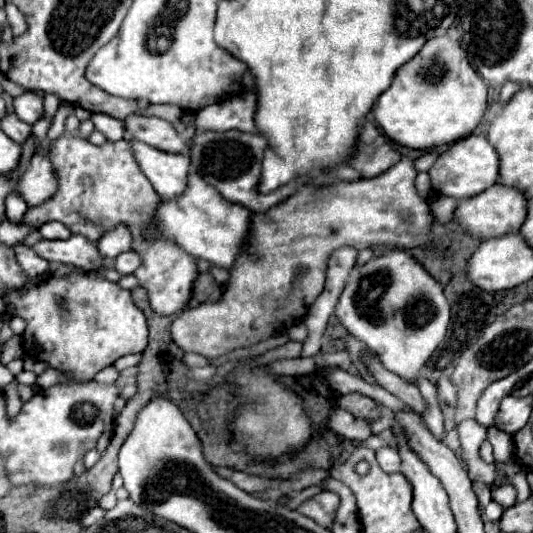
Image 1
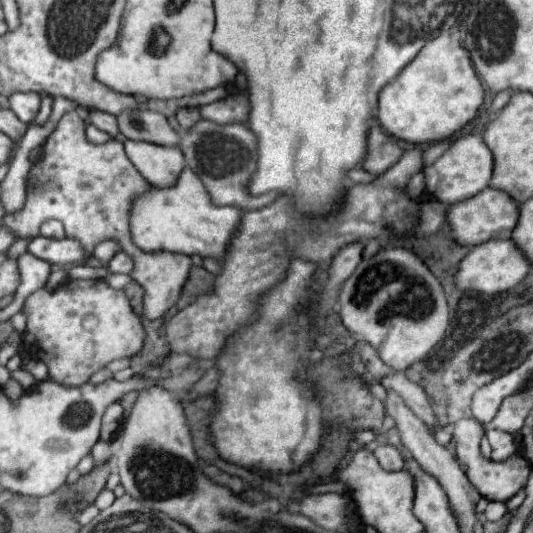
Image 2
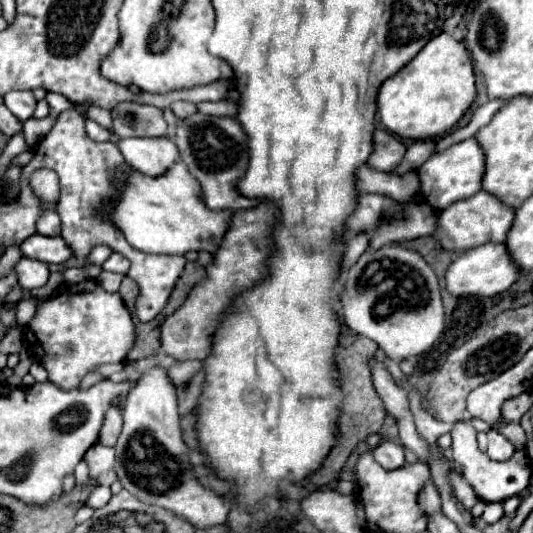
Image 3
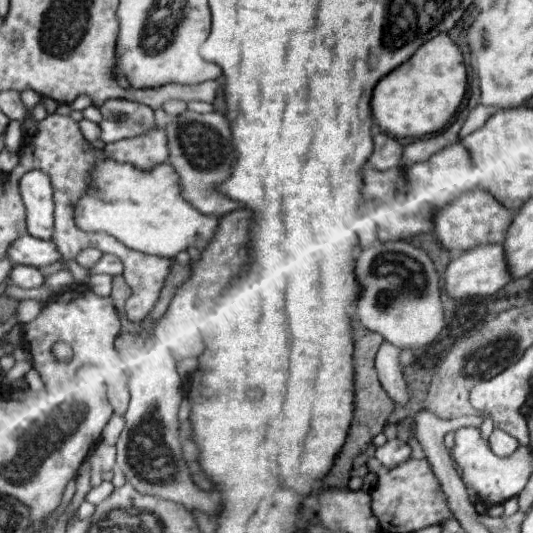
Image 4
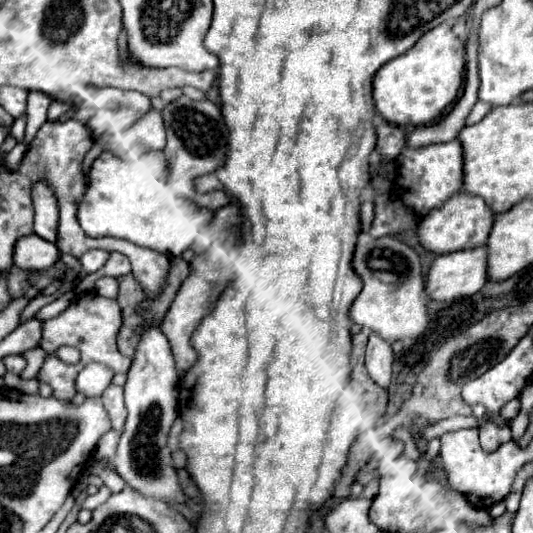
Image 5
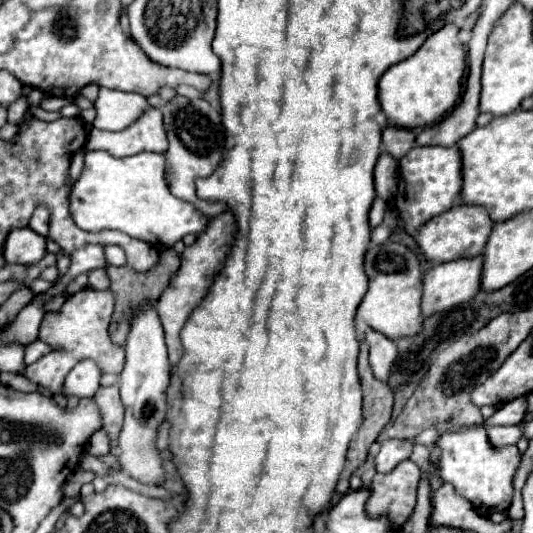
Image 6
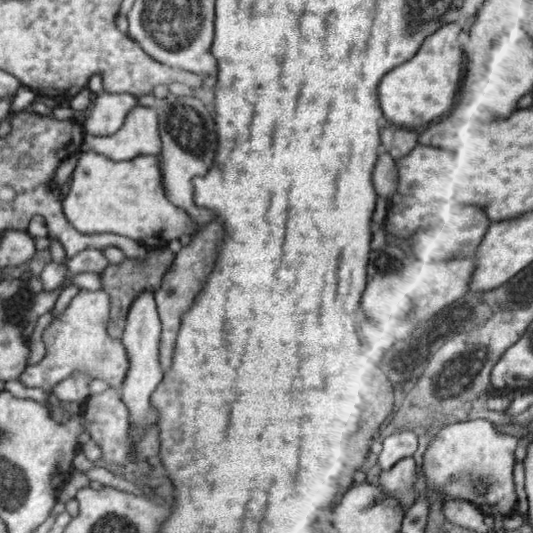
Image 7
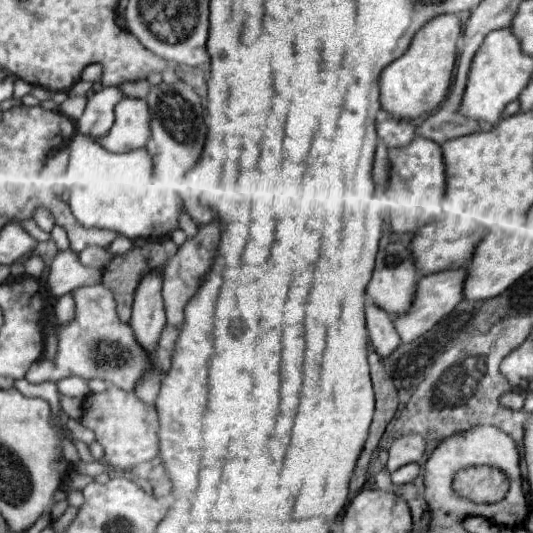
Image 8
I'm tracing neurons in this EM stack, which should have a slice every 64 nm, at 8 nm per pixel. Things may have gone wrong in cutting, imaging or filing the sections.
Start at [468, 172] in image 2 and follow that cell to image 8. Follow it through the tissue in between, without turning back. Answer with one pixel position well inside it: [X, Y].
[417, 191]

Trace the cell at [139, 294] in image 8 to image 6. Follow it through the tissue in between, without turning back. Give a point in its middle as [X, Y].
[147, 374]

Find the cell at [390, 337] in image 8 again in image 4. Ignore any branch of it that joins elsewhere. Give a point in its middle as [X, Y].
[387, 361]

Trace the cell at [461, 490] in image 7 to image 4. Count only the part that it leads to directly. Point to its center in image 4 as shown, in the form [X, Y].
[496, 479]

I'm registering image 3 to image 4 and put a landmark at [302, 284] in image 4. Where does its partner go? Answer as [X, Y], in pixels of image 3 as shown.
[297, 288]

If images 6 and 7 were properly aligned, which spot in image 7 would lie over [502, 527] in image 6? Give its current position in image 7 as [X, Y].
[503, 523]

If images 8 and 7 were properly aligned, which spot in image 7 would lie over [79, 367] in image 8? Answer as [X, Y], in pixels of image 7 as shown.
[72, 370]

